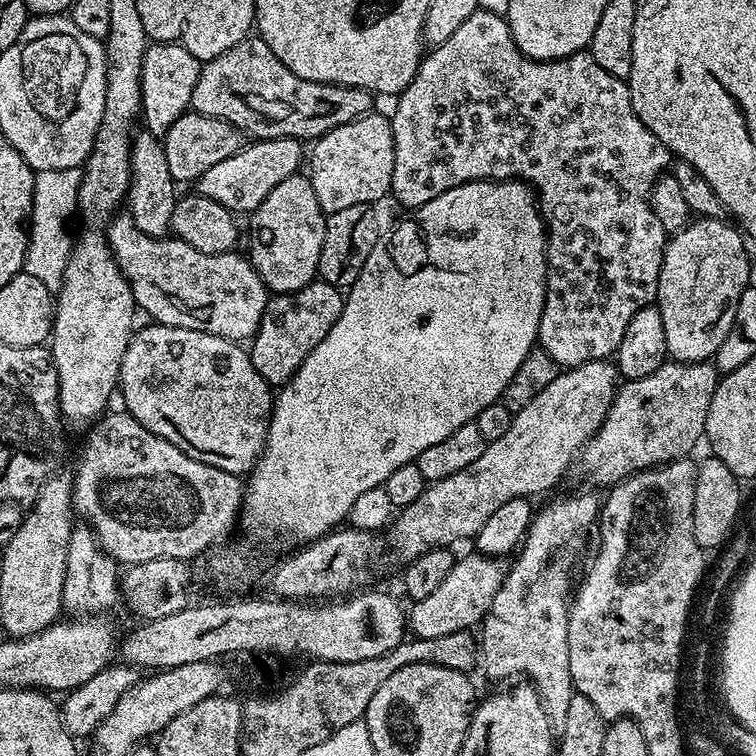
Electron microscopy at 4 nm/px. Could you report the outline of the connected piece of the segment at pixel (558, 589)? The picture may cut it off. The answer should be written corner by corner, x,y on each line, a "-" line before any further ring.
580,492
577,496
550,501
541,512
539,509
515,553
516,561
507,569
502,586
494,594
494,602
490,602
490,610
478,628
478,656
484,659
485,674
492,680
527,678
540,696
544,713
552,721
552,731
556,734
566,726
566,710
574,695
570,678
565,557
587,528
597,523
601,507
599,495

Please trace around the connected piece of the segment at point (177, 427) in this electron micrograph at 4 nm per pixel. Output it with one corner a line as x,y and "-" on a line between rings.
148,322
144,329
133,331
132,341
126,346
126,354
122,358
120,367
120,382
118,385
119,395
124,395
123,407
128,415
136,419
146,430
150,430
155,436
166,438
178,450
182,450
190,458
198,462
206,462
206,466
214,466
218,470
226,470
230,474
243,477
251,473
253,466
258,462
260,455
264,453
264,443
268,437
268,423
272,417
272,405
274,392
269,384
264,381
262,374
254,368
254,362
247,351
239,343
220,337
218,334
210,334
196,329
182,329
179,326
166,326

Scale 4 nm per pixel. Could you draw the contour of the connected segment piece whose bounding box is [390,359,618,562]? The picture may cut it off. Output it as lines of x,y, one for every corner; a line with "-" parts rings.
611,359
606,360
591,360
577,368
570,368
561,371
554,378
554,382
550,382
550,386
546,386
546,390
542,390
542,394
538,394
526,406
522,406
522,410
518,410
512,417
510,426
506,429
506,434
502,434
502,438
497,440
487,441
482,450
482,455
475,462
470,462
470,466
466,466
466,470
458,470
458,474
450,474
450,478
442,478
441,480
431,481
425,487
422,498
418,498
418,502
410,502
410,506
399,509
398,515
393,519
390,525
390,533
392,532
392,548
401,556
401,561
407,562
418,558
426,550
431,548
447,548
456,546
459,540
471,541
478,534
478,530
482,530
482,526
486,526
486,518
490,518
490,514
494,514
494,510
498,510
498,506
503,506
505,502
510,502
510,498
536,498
539,492
548,492
560,479
564,476
564,471
568,467
573,467
574,461
579,457
584,450
584,445
588,443
595,432
602,426
602,422
606,418
606,414
612,400
616,396
618,387
618,369

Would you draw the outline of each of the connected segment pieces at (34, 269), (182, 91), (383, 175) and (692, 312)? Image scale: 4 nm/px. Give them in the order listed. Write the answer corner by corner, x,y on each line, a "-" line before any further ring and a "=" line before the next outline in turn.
72,168
64,170
46,170
34,174
34,194
32,195
31,214
29,216
29,230
27,252
24,255
23,271
31,274
42,282
53,294
59,293
62,278
65,276
66,262
72,252
74,243
73,233
70,234
70,222
79,209
80,186
83,169
=
149,43
142,58
140,79
140,115
146,131
163,138
170,126
174,126
174,122
178,122
178,118
191,109
201,67
202,61
194,58
194,54
190,54
190,50
181,44
=
369,114
354,122
346,122
346,126
338,126
324,136
317,136
311,145
306,175
314,186
314,198
318,198
318,206
322,206
324,213
376,204
391,193
394,174
392,121
387,115
376,115
=
696,218
667,237
654,304
662,314
666,350
675,363
711,361
726,334
730,334
738,298
750,287
750,258
744,244
741,229
724,218

